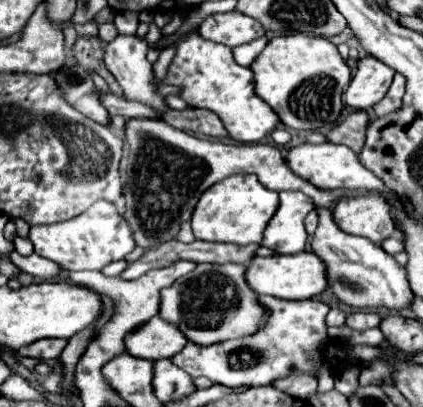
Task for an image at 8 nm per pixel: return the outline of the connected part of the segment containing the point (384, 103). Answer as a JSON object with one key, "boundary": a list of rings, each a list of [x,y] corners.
{"boundary":[[[395,72],[393,76],[393,84],[389,88],[389,92],[385,94],[385,98],[373,108],[373,112],[377,116],[385,116],[389,112],[395,112],[399,106],[401,106],[401,98],[403,98],[403,92],[405,92],[405,76]]]}

